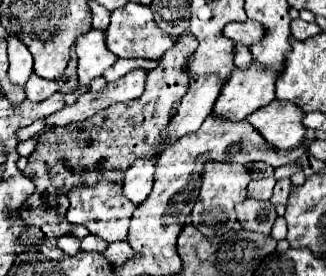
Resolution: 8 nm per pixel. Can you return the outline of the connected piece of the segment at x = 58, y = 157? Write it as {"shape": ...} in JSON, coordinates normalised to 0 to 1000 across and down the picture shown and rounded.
{"shape":[[[571,116],[521,174],[491,232],[454,261],[448,326],[423,362],[344,377],[270,435],[245,435],[209,457],[166,457],[117,493],[110,543],[86,565],[86,638],[104,645],[110,696],[74,725],[49,783],[74,804],[74,833],[55,884],[123,884],[172,870],[209,848],[233,812],[209,804],[202,783],[178,775],[178,703],[202,703],[227,674],[264,667],[245,623],[276,616],[393,616],[423,572],[472,572],[491,536],[491,478],[515,457],[515,420],[528,420],[540,377],[577,326],[577,275],[564,275],[564,232],[577,203],[607,174],[595,123]]]}

